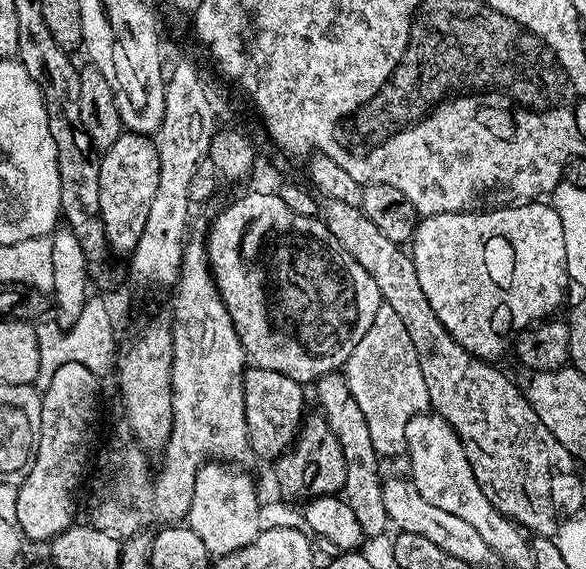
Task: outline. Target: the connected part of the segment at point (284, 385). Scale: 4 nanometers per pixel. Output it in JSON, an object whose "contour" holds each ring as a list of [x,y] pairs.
{"contour":[[[262,366],[246,369],[243,380],[245,415],[249,449],[254,455],[276,460],[292,447],[306,413],[305,390],[302,383],[291,380],[291,376],[283,376],[283,372],[271,372]]]}

